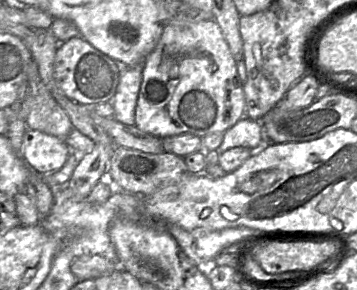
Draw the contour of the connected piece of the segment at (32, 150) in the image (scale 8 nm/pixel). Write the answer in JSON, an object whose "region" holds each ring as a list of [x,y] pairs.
{"region":[[[27,129],[23,136],[21,157],[40,175],[60,170],[71,154],[68,144],[55,136]]]}

